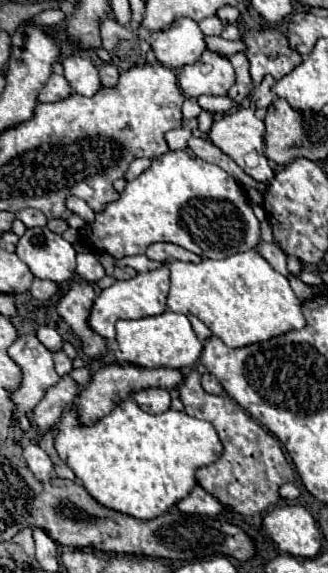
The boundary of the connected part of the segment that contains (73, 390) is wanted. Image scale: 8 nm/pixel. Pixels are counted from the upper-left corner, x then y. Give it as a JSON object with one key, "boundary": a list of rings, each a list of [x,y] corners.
{"boundary":[[[62,350],[54,352],[54,364],[56,364],[56,372],[60,374],[60,382],[50,386],[46,390],[44,398],[32,410],[32,422],[36,424],[38,438],[44,432],[48,432],[52,426],[58,424],[58,420],[60,420],[64,408],[68,406],[68,402],[72,402],[80,392],[78,384],[70,378],[72,362],[68,360],[68,356]]]}

